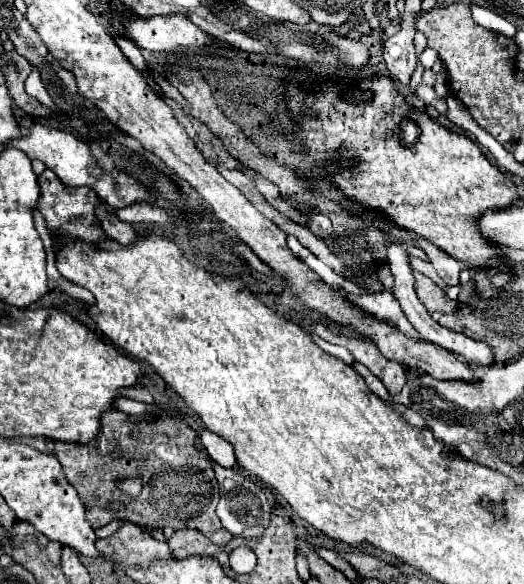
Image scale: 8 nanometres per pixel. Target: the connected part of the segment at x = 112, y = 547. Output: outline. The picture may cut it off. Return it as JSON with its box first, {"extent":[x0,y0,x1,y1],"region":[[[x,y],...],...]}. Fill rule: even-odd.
{"extent":[97,524,170,568],"region":[[[124,524],[116,534],[97,539],[97,550],[114,563],[122,566],[148,568],[154,558],[168,558],[170,550],[166,542],[154,540],[142,526]]]}

